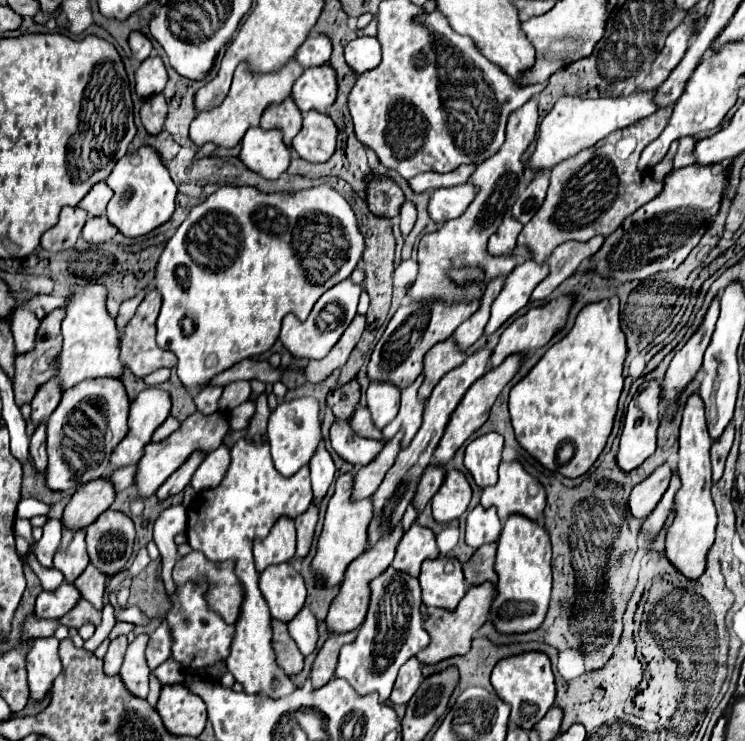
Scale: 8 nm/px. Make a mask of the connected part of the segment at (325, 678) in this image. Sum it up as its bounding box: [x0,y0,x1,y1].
[310,631,356,689]

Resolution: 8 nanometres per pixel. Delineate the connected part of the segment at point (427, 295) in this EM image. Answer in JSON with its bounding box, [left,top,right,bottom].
[408,99,538,301]

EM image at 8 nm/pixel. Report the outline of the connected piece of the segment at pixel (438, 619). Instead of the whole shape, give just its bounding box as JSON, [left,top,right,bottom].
[416,585,494,665]

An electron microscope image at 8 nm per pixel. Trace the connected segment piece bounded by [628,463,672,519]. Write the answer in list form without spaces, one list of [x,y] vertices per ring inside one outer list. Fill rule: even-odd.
[[[664,463],[648,479],[644,479],[632,489],[628,507],[634,517],[646,519],[654,511],[654,505],[662,499],[664,491],[668,489],[670,477],[672,477],[672,467],[670,463]]]

